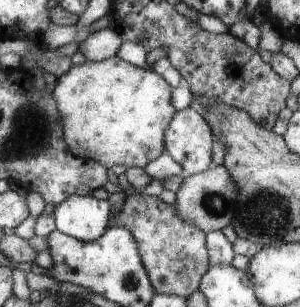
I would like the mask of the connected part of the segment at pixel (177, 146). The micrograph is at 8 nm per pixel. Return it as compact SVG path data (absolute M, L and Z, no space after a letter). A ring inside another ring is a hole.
M192 105L172 117L165 152L187 170L188 176L195 175L213 166L215 142L211 125Z

